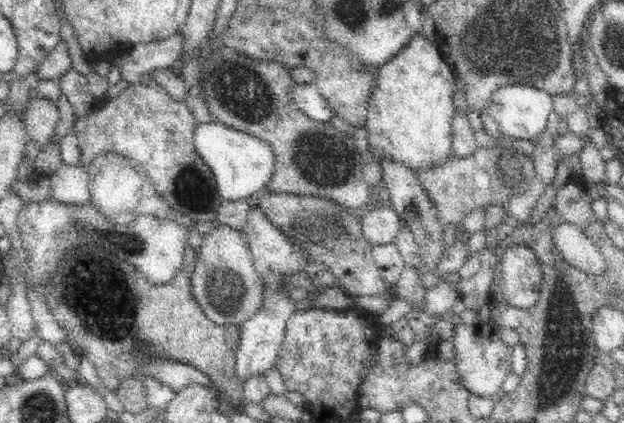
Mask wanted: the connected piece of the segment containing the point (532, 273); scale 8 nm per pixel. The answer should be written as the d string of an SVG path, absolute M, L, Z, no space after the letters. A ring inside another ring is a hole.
M511 247L501 254L496 287L516 310L527 310L540 301L543 267L527 247Z

